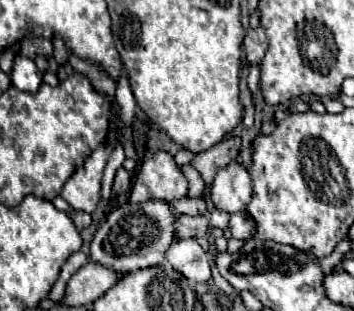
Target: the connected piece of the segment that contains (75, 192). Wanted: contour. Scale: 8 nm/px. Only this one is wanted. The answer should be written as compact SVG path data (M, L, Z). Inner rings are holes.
M101 143L63 185L61 197L73 209L85 211L85 213L95 211L101 199L101 177L103 177L103 169L109 159L109 153L111 153L111 147L107 143Z

